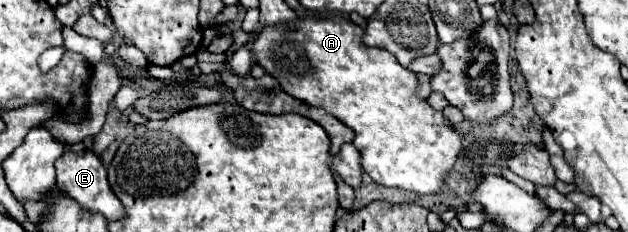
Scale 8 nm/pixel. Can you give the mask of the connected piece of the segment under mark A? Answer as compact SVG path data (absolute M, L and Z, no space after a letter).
M307 16L289 24L261 26L251 38L251 54L255 64L263 66L269 76L277 78L289 96L327 110L355 132L353 144L361 152L361 168L377 184L397 186L419 194L435 194L441 190L443 180L451 172L451 164L455 164L461 150L459 132L449 126L441 112L415 96L417 76L399 66L395 56L387 54L387 50L365 46L363 30L349 18Z

